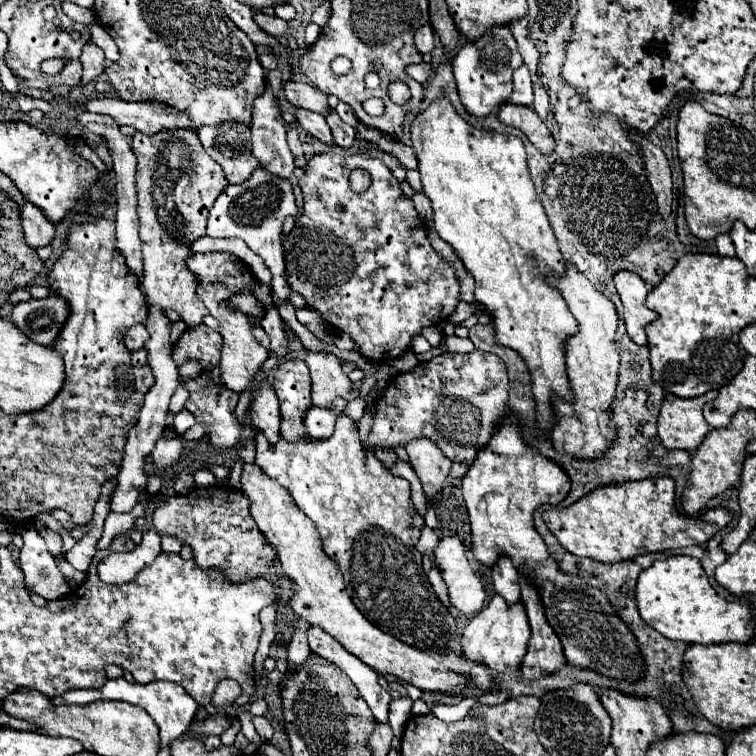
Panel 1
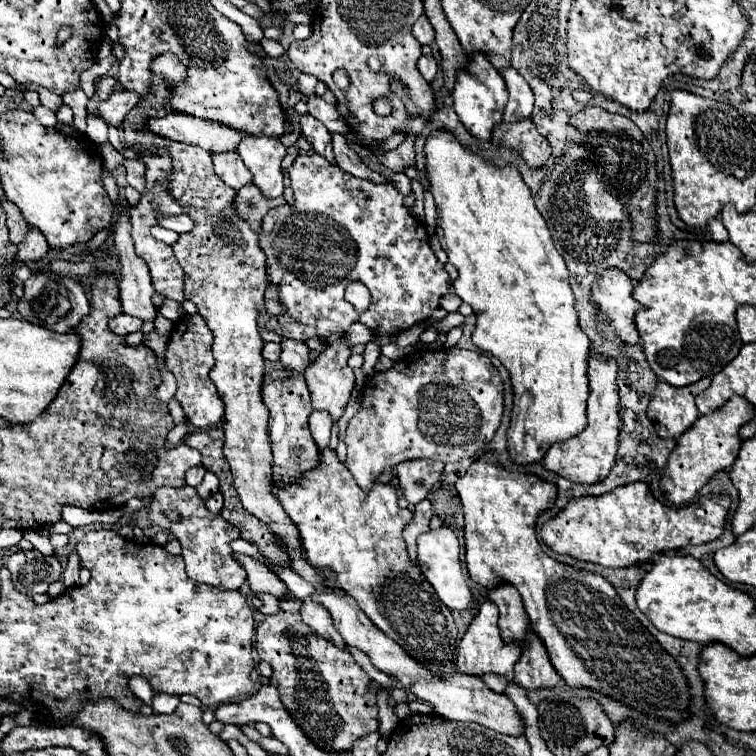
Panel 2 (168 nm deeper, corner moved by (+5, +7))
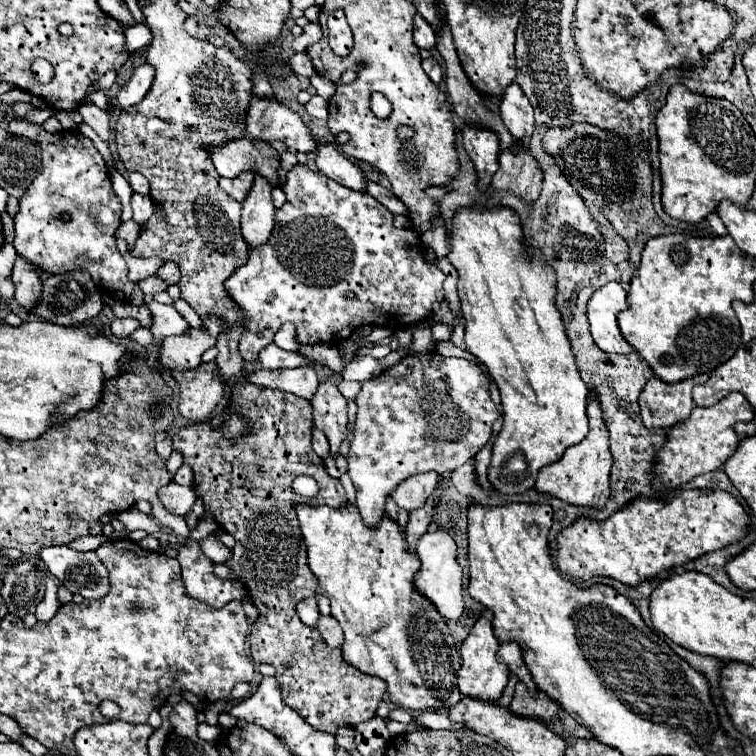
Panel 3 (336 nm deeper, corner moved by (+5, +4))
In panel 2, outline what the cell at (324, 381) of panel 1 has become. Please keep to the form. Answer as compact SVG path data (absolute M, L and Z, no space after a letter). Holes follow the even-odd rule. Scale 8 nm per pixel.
M345 342L345 350L339 352L337 360L317 358L309 364L305 372L313 408L329 412L333 422L337 422L343 416L355 384L353 370L347 366L349 356L351 346Z

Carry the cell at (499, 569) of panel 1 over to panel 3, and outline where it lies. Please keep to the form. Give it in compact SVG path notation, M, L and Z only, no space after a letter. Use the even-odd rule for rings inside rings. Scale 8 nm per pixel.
M517 641L501 643L501 647L499 647L499 661L505 663L505 665L511 669L511 673L515 673L529 689L537 687L537 685L533 683L531 671L527 669L527 665L525 665L525 661L523 661L523 651L521 651L521 645L517 645Z

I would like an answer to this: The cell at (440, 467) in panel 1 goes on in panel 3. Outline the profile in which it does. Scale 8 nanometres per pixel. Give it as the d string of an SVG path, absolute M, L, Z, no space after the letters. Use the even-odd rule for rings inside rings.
M429 471L429 473L417 473L417 475L411 475L409 479L401 481L391 497L393 501L401 507L401 509L407 509L407 511L413 511L413 509L419 509L425 505L427 497L433 493L435 485L439 481L439 475Z

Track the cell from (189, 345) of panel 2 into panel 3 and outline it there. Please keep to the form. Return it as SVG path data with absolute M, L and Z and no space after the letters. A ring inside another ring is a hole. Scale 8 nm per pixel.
M213 361L187 371L173 371L171 377L179 387L179 413L193 423L207 421L225 395L225 385Z

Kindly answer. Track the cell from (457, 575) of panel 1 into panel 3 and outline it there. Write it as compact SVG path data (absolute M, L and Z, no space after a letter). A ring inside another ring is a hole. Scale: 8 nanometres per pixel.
M443 529L435 533L425 533L417 541L417 557L421 561L421 569L415 575L417 591L421 591L427 599L431 599L431 603L441 611L445 619L459 619L463 615L463 595L461 595L463 571L461 565L457 563L457 545L453 537Z

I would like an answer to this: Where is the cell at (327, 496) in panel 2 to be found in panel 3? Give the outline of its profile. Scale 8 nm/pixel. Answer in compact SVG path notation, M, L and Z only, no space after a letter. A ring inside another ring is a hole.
M351 503L339 509L327 505L297 505L295 511L299 517L303 541L307 545L309 567L319 579L317 593L331 599L331 615L337 617L343 627L345 643L341 649L345 661L363 673L385 679L389 699L403 709L449 709L453 703L461 701L463 695L457 691L459 649L437 607L433 607L433 603L415 589L413 577L421 563L415 553L407 553L405 531L397 519L385 513L377 527L367 527L359 515L359 509Z

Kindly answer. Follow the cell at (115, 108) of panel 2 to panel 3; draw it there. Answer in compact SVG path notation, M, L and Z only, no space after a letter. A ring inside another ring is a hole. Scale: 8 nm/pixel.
M149 65L137 67L133 77L117 93L119 107L127 109L127 107L133 107L133 105L141 103L141 99L147 95L147 91L151 87L151 81L153 81L153 69Z

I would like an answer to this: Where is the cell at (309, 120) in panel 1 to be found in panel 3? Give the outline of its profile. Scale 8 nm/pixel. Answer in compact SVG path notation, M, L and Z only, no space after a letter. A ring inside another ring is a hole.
M319 141L317 151L315 151L315 163L321 173L327 177L335 179L337 183L349 187L349 189L359 189L365 191L365 179L363 173L355 163L351 163L345 155L341 155L333 143Z

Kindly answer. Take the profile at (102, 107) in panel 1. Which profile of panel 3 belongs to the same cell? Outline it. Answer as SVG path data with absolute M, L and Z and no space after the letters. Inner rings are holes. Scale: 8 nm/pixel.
M233 139L221 145L209 145L207 153L221 177L237 177L243 171L257 171L271 183L277 183L277 167L279 167L279 153L265 141L259 139Z

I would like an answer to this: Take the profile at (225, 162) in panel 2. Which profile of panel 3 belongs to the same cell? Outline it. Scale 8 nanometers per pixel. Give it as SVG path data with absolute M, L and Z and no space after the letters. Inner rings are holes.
M245 171L241 173L237 179L219 179L219 185L229 193L233 195L237 201L243 201L253 185L253 173L251 171Z

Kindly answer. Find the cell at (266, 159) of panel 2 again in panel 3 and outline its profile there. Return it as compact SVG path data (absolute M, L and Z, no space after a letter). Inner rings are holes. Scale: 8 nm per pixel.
M255 175L255 183L243 201L243 235L249 247L257 247L265 243L271 235L271 229L275 225L275 205L271 197L273 185L261 177Z

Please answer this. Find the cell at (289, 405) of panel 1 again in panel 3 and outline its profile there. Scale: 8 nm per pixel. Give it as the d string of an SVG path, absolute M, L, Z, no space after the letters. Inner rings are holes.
M239 381L233 387L233 395L229 397L229 409L237 413L245 413L245 419L253 423L253 431L237 441L227 441L221 433L223 413L213 415L205 423L193 423L189 427L179 429L173 435L173 447L183 455L183 463L193 469L193 489L197 497L203 499L205 511L211 513L217 523L237 539L233 547L233 559L229 559L229 567L243 579L243 583L251 589L251 599L255 607L261 611L261 617L253 623L249 643L251 643L251 657L255 663L271 663L277 673L275 679L281 685L283 701L295 709L311 727L335 735L343 725L359 725L375 717L377 705L385 699L387 687L385 681L379 677L361 673L357 667L349 665L341 649L331 649L319 635L317 629L307 627L297 617L297 603L315 595L317 591L317 577L307 565L307 551L303 543L303 535L299 531L297 517L291 517L291 507L295 503L307 505L329 505L329 507L343 507L347 503L345 489L339 479L327 473L323 459L315 455L311 449L311 431L313 431L313 407L307 399L297 397L293 393L285 393L279 389L265 389L261 385ZM299 475L311 475L319 483L317 497L301 497L293 491L291 483Z

